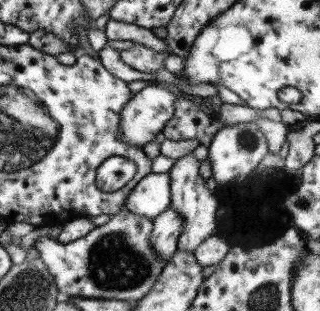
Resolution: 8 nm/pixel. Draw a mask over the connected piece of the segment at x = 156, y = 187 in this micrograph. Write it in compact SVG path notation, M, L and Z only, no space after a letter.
M151 173L131 189L126 209L137 216L155 218L170 208L170 174Z

